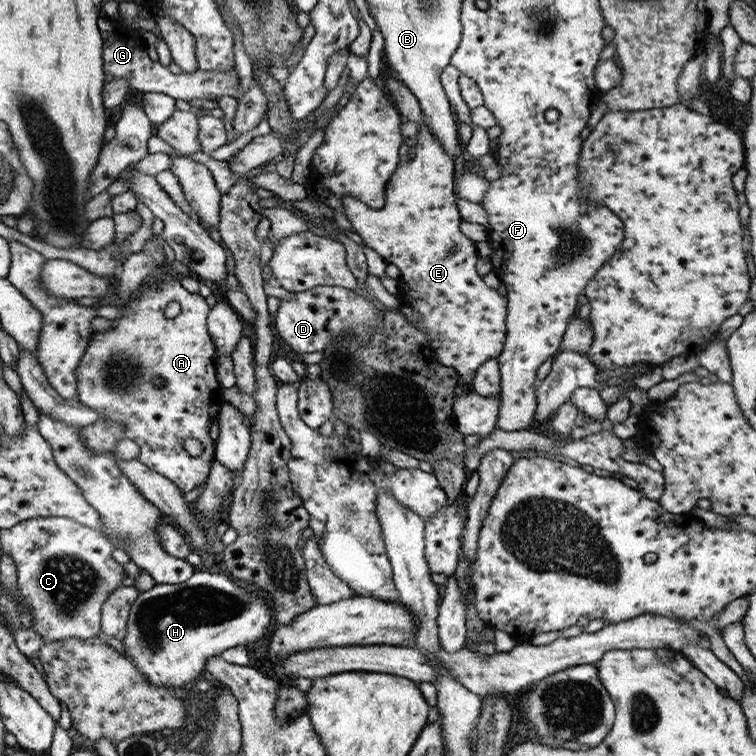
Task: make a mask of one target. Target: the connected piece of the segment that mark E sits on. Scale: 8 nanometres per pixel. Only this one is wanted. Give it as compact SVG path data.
M383 67L384 75L379 77L379 85L393 102L394 108L402 119L411 121L419 127L419 134L415 138L414 148L405 165L398 166L389 181L383 187L384 205L379 210L363 205L360 200L350 195L340 197L344 215L351 223L364 244L376 252L387 264L394 264L398 268L397 288L395 293L402 298L401 305L410 306L421 315L419 327L423 334L428 334L428 346L434 354L434 360L441 366L451 367L459 376L458 385L469 392L472 378L481 363L487 359L495 359L502 351L505 338L506 299L501 297L495 289L483 283L475 271L475 261L478 258L476 244L471 242L459 231L459 213L453 199L452 177L454 174L453 159L441 150L441 144L431 138L429 129L423 126L421 110L414 94L400 81L393 78L391 68Z

